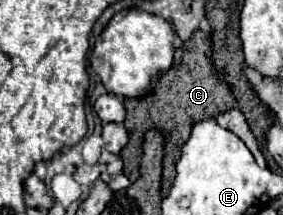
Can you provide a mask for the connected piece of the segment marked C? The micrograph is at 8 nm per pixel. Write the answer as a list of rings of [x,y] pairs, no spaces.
[[[202,30],[194,32],[194,36],[178,48],[176,58],[174,58],[174,66],[166,74],[162,74],[162,78],[158,80],[158,86],[154,88],[154,90],[158,90],[158,94],[148,94],[144,98],[126,98],[124,100],[124,108],[126,108],[124,126],[130,134],[130,142],[120,152],[120,158],[124,160],[124,174],[130,176],[132,170],[138,168],[140,152],[142,152],[140,144],[144,140],[144,134],[152,128],[162,128],[160,132],[166,138],[162,196],[168,196],[168,190],[170,190],[174,176],[176,176],[174,166],[180,160],[180,144],[184,144],[188,140],[192,126],[200,120],[214,118],[220,112],[232,110],[236,106],[236,98],[232,96],[230,88],[214,76],[214,68],[212,68],[212,62],[208,62],[208,54],[212,54],[210,36]]]

